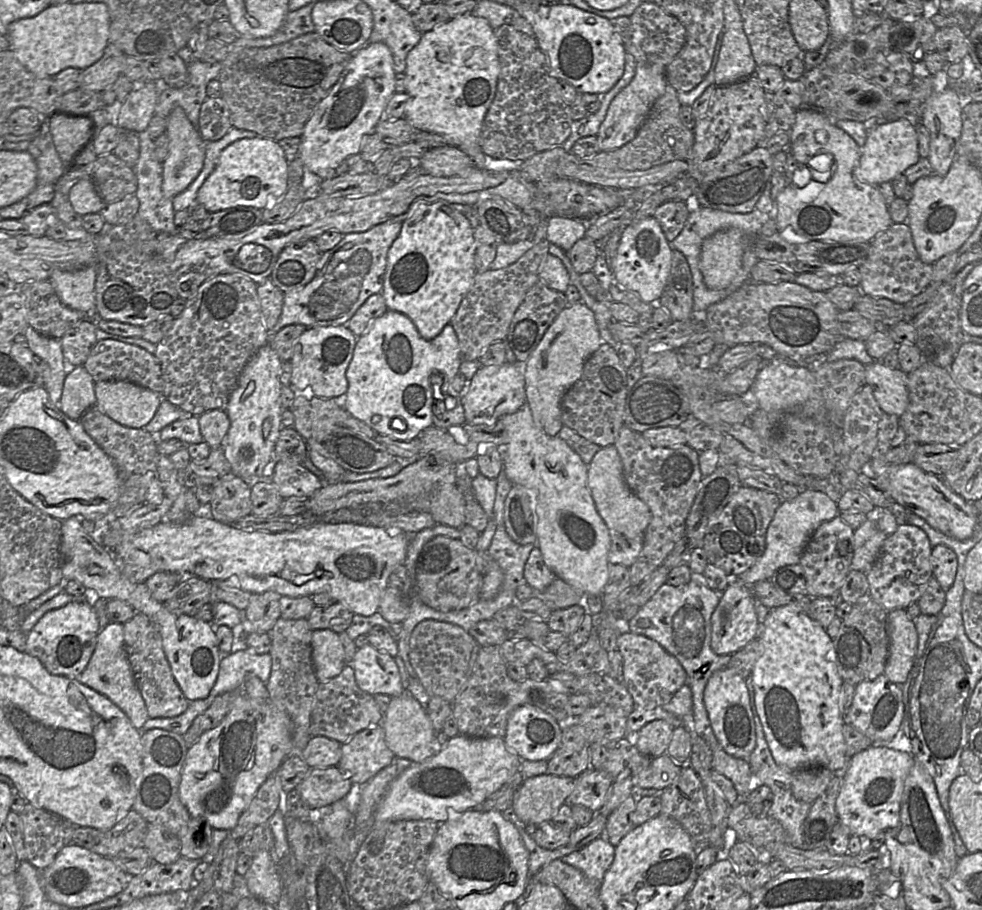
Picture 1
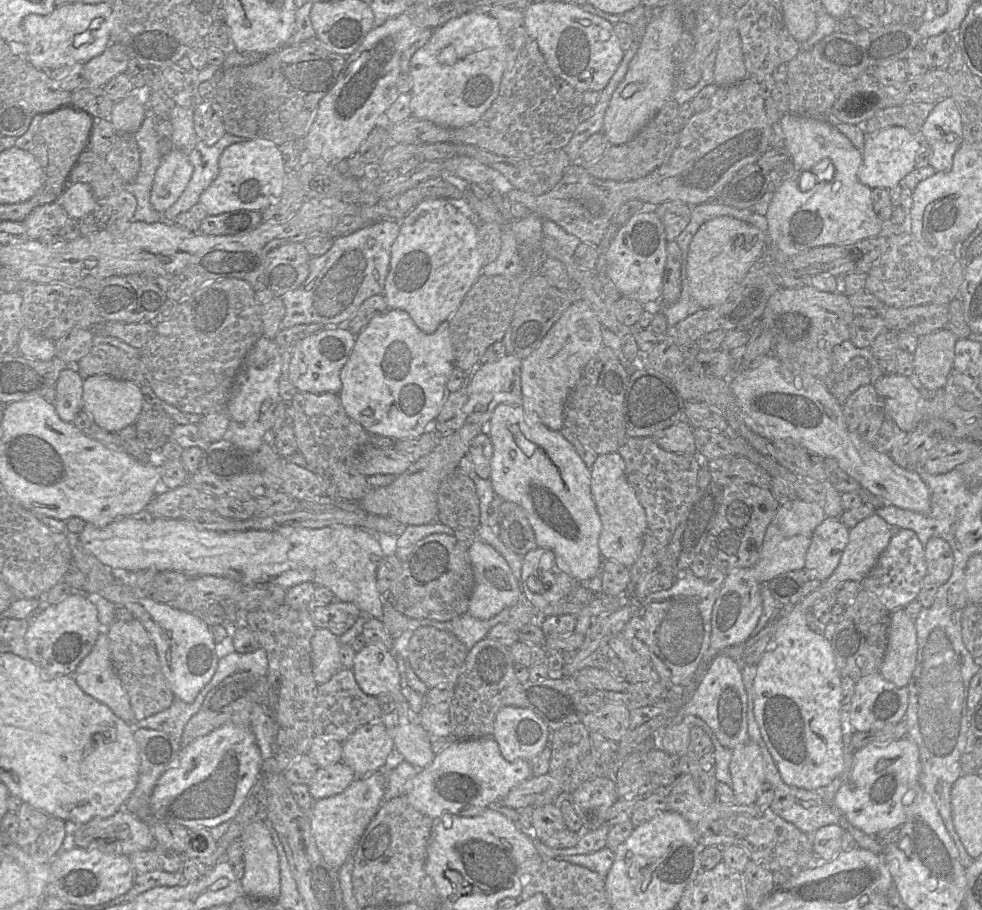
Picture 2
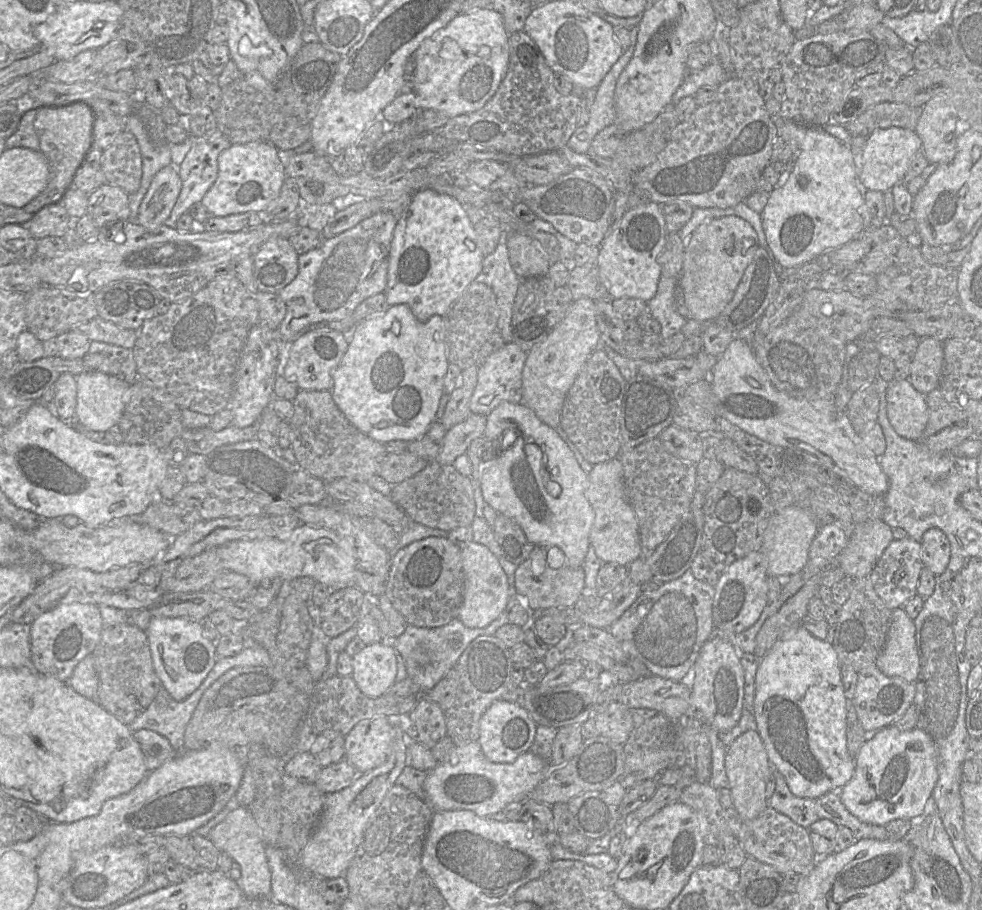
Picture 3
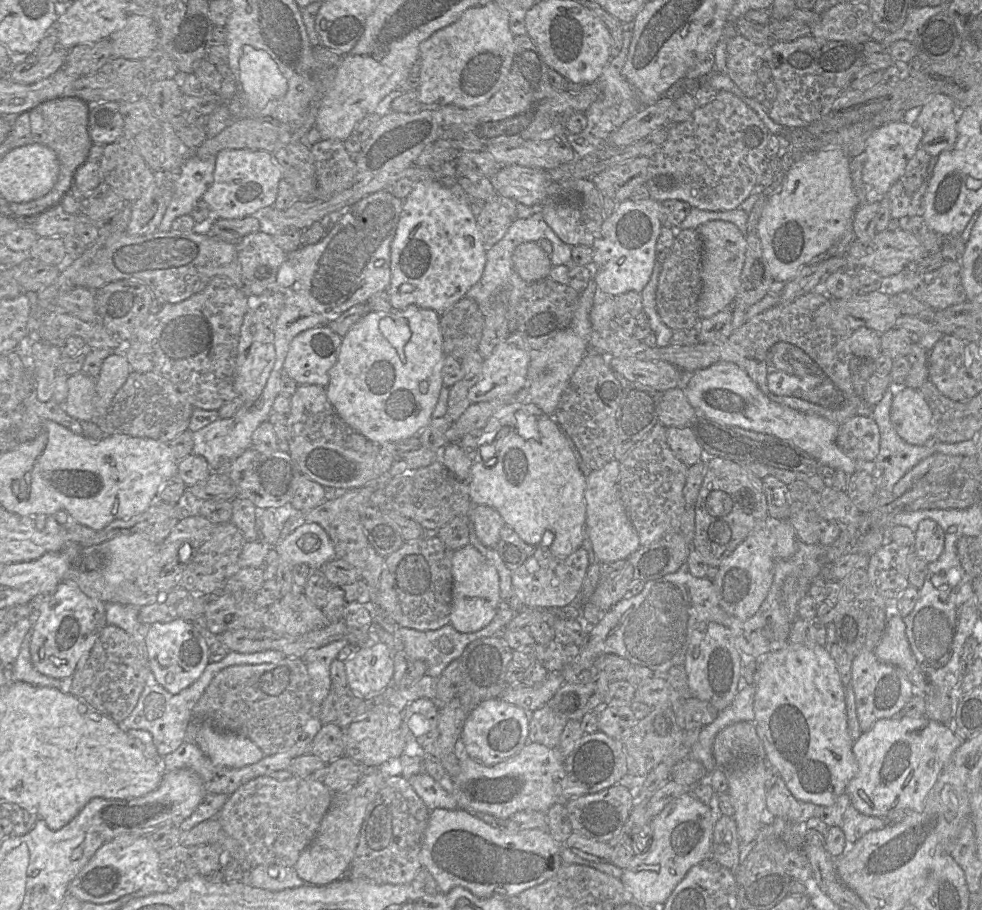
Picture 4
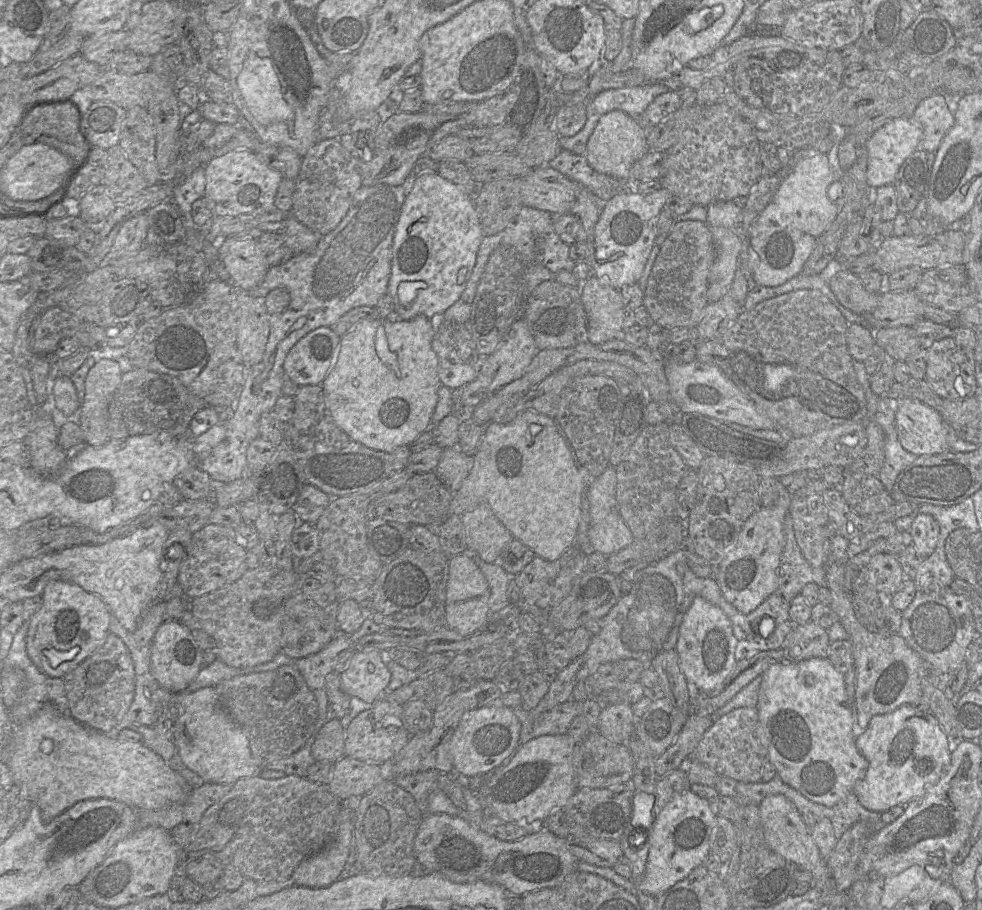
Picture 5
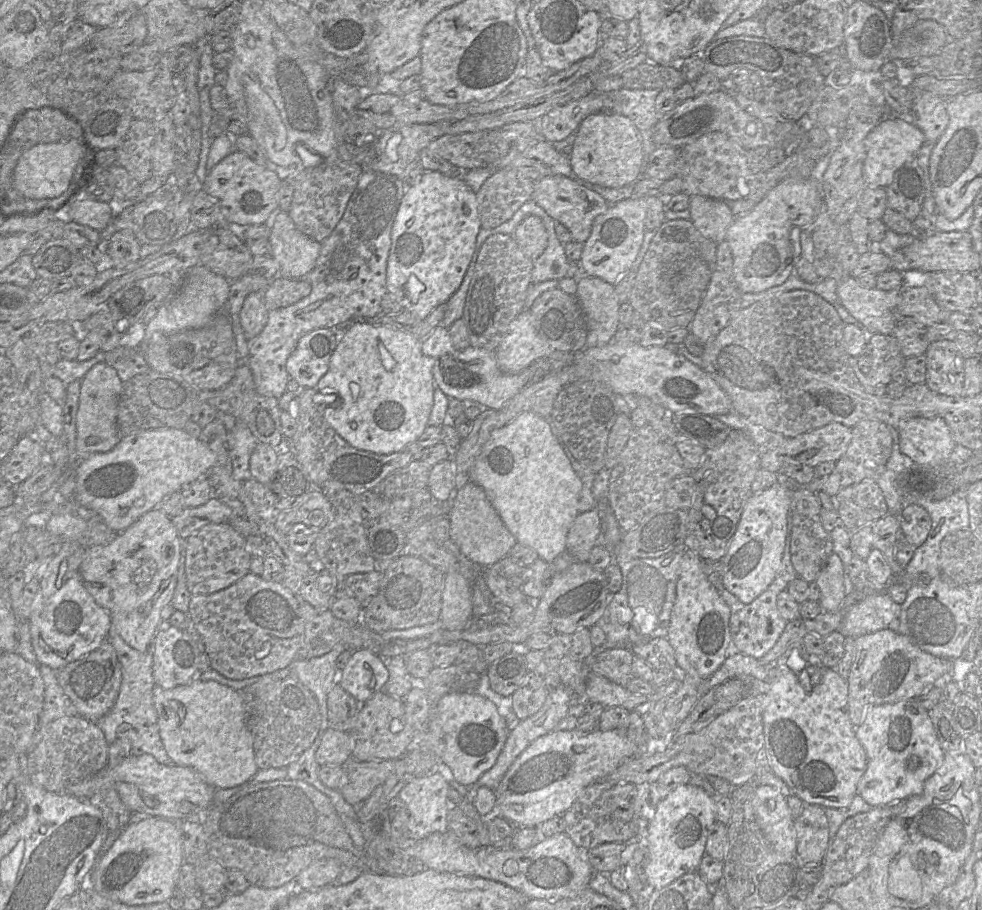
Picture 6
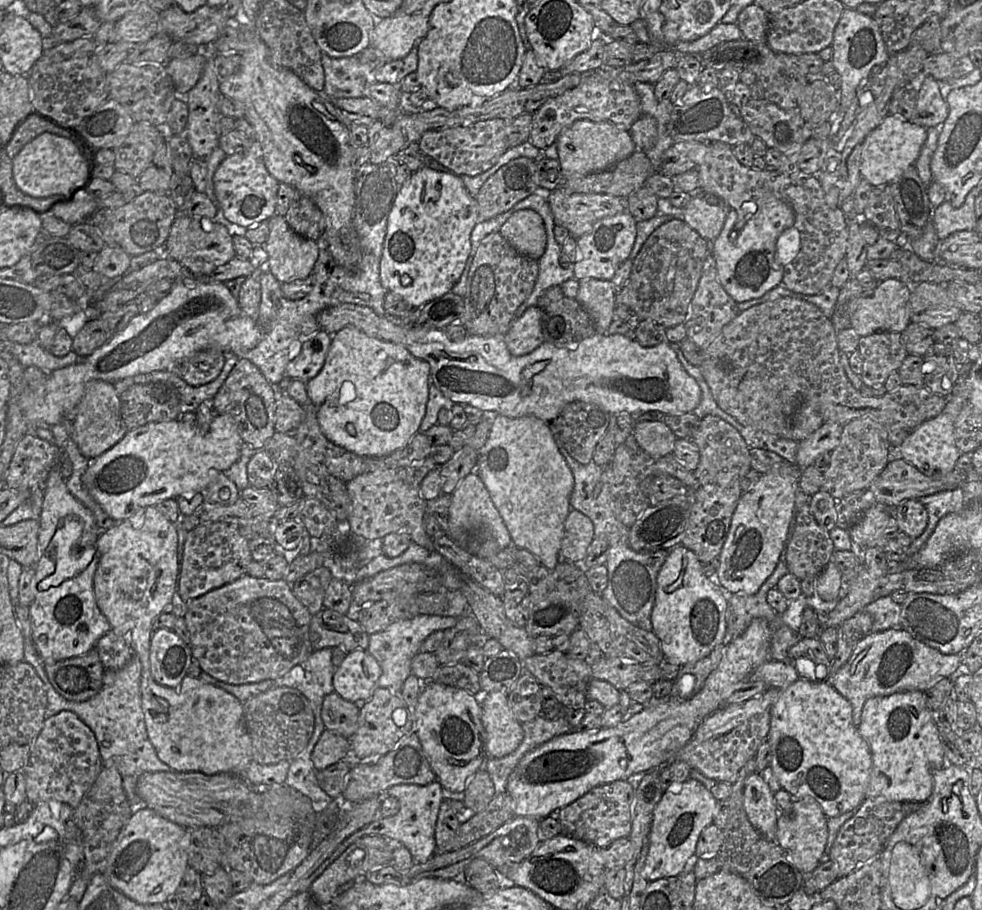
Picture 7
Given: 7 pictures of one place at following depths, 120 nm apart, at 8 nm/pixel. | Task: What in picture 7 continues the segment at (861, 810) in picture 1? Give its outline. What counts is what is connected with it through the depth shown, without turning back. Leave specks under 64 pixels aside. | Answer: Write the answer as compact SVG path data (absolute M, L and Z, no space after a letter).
M923 691L898 692L866 700L858 731L868 743L872 771L867 798L894 802L927 802L933 790L933 773L943 767L944 752L937 725Z

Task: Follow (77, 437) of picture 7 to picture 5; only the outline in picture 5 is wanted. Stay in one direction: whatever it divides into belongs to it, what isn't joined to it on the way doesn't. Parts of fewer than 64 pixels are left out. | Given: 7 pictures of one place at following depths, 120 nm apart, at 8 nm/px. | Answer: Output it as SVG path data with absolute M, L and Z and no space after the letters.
M108 358L97 362L89 371L79 424L83 445L100 447L110 440L107 429L108 408L122 382L122 376L119 363Z

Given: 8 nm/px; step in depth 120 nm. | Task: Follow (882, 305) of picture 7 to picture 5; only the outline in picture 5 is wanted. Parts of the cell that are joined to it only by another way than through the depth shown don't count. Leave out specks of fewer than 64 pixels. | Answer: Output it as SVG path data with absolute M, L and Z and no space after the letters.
M846 270L836 272L829 287L844 307L859 315L873 311L879 303L879 293L868 292L859 277Z

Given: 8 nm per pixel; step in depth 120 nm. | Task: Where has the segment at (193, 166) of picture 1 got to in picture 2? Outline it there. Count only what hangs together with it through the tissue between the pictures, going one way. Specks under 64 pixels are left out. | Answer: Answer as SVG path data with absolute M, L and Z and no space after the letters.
M172 149L162 159L151 190L150 202L153 208L164 213L185 190L193 173L188 156Z

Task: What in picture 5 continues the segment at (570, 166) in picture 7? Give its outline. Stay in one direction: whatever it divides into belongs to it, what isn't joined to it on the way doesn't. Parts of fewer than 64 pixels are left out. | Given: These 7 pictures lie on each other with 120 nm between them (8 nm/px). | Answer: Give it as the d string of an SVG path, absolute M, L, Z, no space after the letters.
M619 110L611 111L598 121L587 142L584 156L595 172L610 176L618 181L629 181L633 165L649 152L646 132L638 120Z

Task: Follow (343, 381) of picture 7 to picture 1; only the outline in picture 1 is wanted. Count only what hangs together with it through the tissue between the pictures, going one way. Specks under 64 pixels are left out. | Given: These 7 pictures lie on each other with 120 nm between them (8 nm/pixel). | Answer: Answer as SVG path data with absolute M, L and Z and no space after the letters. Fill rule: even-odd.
M387 310L372 321L365 334L357 337L345 373L348 388L343 409L376 434L398 441L411 441L432 425L433 399L445 400L453 378L459 373L462 360L459 342L450 324L433 339L425 340L406 315ZM434 372L441 373L444 381L439 393L433 394L430 378ZM394 418L405 422L404 431L391 428Z

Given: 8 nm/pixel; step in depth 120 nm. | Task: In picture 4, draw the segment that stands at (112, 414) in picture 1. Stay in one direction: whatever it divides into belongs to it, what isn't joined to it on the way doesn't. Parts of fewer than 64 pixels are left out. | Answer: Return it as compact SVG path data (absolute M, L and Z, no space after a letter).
M79 372L67 379L68 393L62 409L78 421L98 422L98 412L93 406L96 379Z

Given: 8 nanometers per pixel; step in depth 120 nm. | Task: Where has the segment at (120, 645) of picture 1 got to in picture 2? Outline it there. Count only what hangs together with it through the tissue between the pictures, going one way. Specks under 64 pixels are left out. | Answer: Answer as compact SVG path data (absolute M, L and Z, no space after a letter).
M107 630L99 634L92 651L77 666L73 677L86 694L107 705L126 723L138 722L129 696L114 670Z

